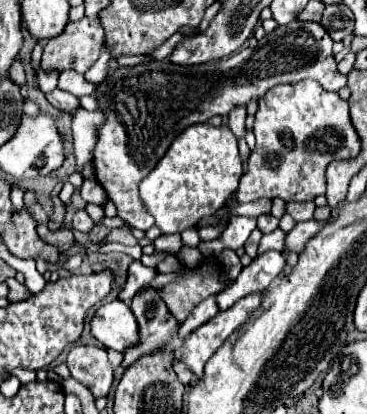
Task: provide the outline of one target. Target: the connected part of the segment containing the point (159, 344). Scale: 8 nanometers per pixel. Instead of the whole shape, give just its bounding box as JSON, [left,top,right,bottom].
[123,289,179,367]

